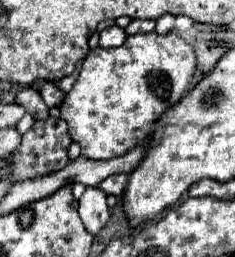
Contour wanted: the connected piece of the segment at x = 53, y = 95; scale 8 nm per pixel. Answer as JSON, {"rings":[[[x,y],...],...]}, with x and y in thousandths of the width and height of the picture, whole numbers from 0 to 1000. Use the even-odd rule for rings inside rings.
{"rings":[[[196,319],[196,327],[179,335],[170,366],[179,366],[179,381],[187,381],[187,397],[196,397],[204,412],[247,412],[247,405],[264,397],[264,381],[272,381],[272,358],[247,350],[221,319]]]}

